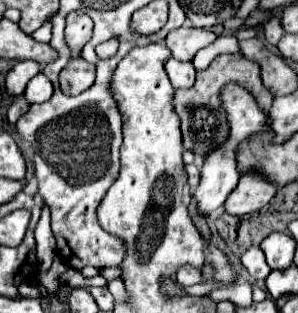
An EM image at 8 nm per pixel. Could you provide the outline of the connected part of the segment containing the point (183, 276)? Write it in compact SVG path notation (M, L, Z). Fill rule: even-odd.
M185 265L179 269L177 273L177 281L183 285L183 287L189 287L189 285L195 285L195 283L203 283L201 279L201 271L191 267L191 265Z

